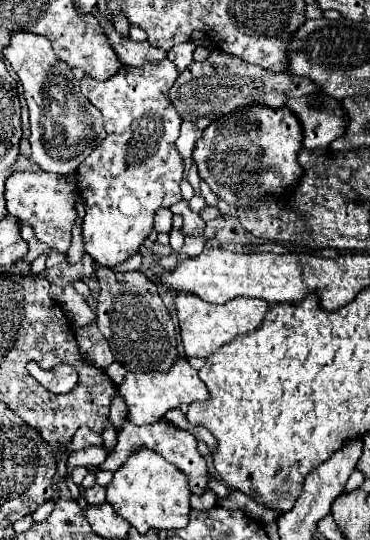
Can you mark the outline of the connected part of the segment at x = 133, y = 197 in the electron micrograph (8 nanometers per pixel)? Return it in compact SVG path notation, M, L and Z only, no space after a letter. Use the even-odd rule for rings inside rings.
M163 59L159 63L145 61L141 67L121 67L119 73L115 73L115 77L111 77L107 81L95 81L95 79L89 79L87 75L81 79L81 93L101 111L103 125L105 125L105 131L107 131L107 137L91 151L91 155L77 169L77 187L79 187L79 195L85 199L85 209L87 209L87 215L85 215L85 221L83 221L83 247L85 247L85 253L89 253L103 267L115 267L115 265L123 263L125 259L129 259L131 255L135 255L137 249L147 239L147 235L153 231L155 211L159 207L171 207L173 203L183 199L181 191L179 191L179 183L183 179L183 159L181 159L181 155L175 147L175 139L179 137L179 125L181 125L183 119L179 117L179 113L175 111L175 107L171 105L171 99L169 99L169 89L175 83L177 77L179 77L179 71L175 69L175 65L171 65L171 61L167 61L167 59Z

